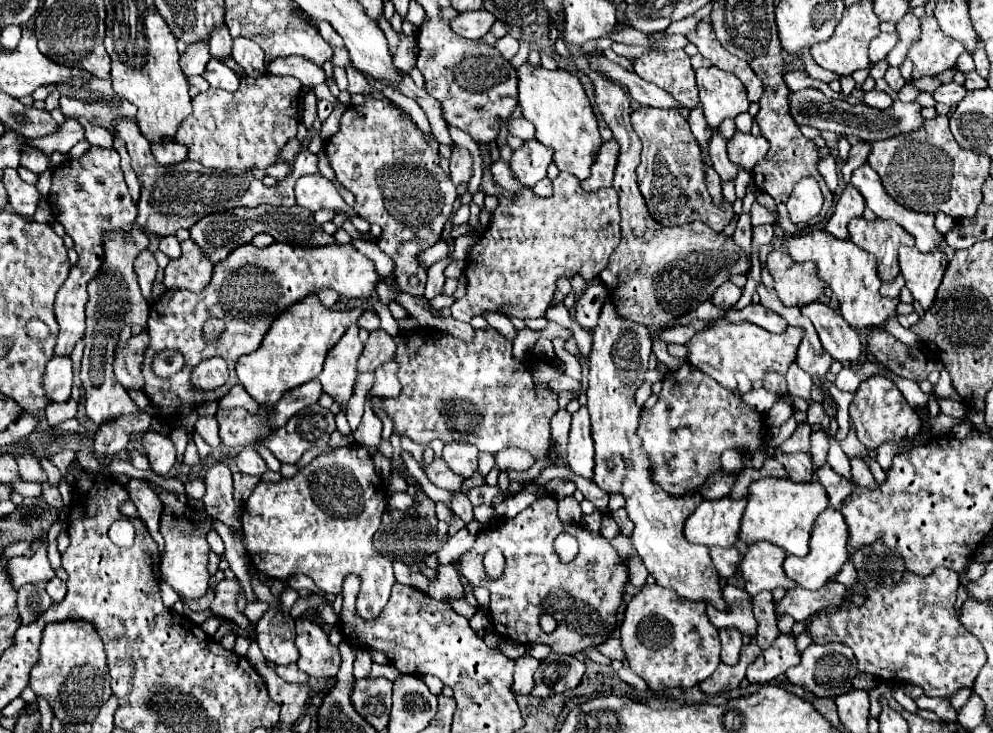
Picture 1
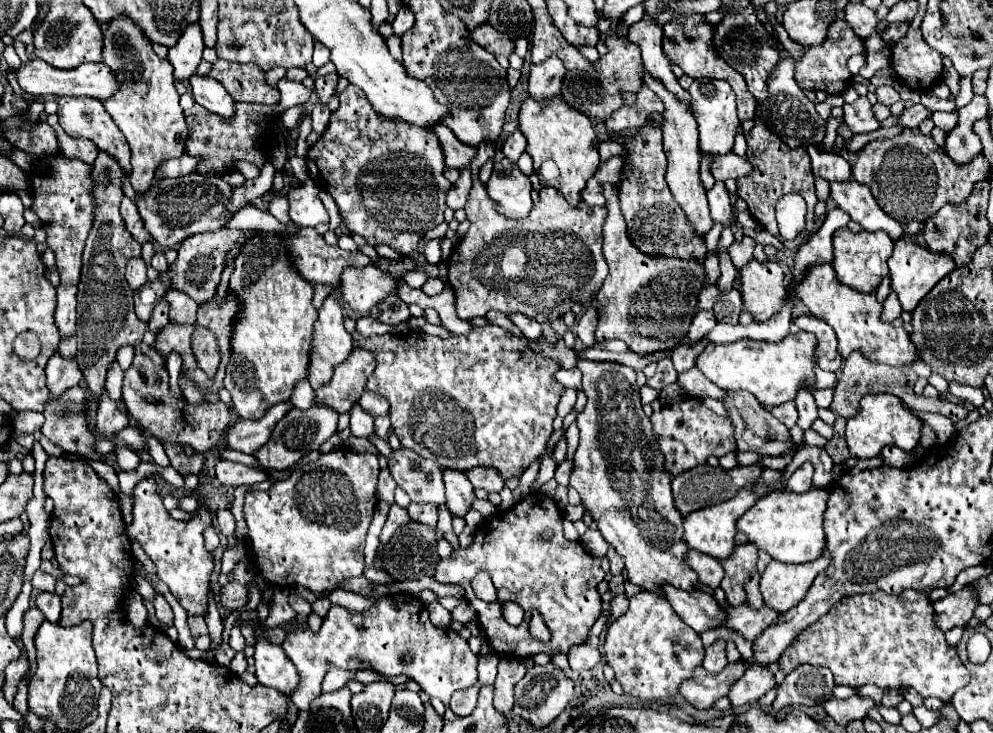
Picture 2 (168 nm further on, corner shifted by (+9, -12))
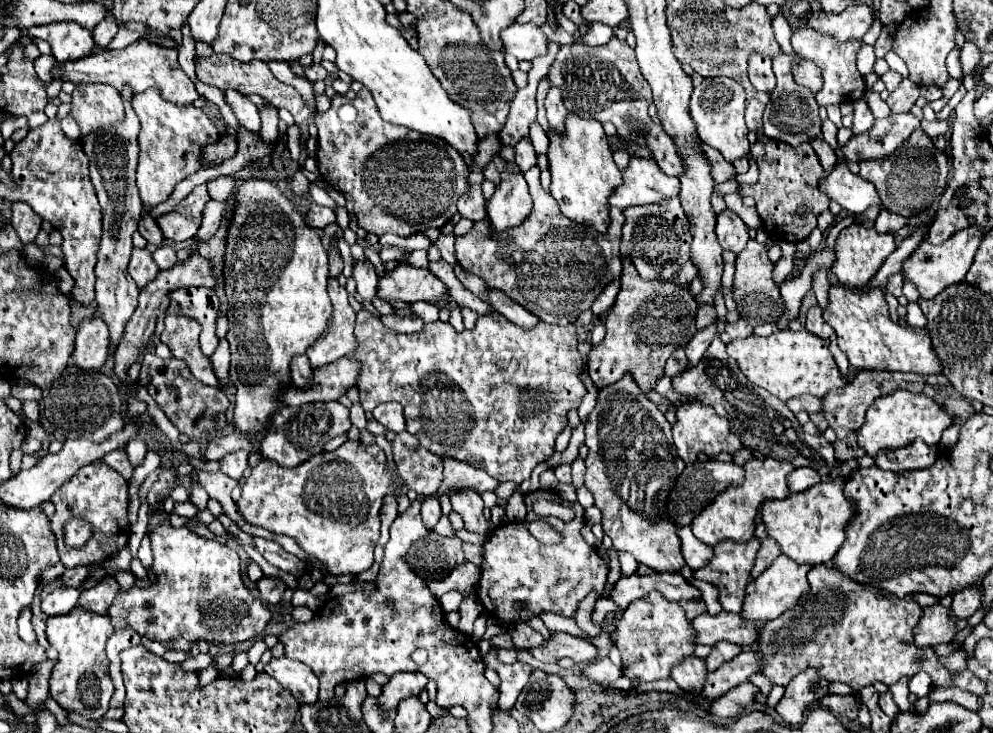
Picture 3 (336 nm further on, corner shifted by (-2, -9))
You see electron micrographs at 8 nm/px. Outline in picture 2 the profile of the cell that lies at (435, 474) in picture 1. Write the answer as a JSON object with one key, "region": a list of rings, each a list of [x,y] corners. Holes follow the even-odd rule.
{"region":[[[410,449],[392,451],[388,459],[388,469],[412,501],[416,503],[436,503],[442,505],[446,501],[444,483],[442,483],[442,469],[432,459],[424,459]]]}

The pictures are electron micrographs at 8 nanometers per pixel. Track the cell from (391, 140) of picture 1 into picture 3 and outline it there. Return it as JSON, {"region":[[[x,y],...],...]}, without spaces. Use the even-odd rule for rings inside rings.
{"region":[[[361,90],[355,100],[347,100],[341,96],[333,98],[331,110],[323,114],[315,114],[315,126],[319,130],[317,142],[317,162],[323,180],[337,192],[351,194],[353,198],[353,212],[357,216],[357,226],[383,236],[385,232],[393,232],[397,236],[411,236],[423,228],[441,228],[451,220],[457,212],[457,200],[467,192],[467,176],[469,168],[461,154],[451,148],[447,142],[435,136],[421,136],[405,126],[393,126],[379,116],[375,100],[371,98],[369,90]],[[343,104],[353,104],[357,108],[357,118],[351,124],[339,120],[337,110]]]}

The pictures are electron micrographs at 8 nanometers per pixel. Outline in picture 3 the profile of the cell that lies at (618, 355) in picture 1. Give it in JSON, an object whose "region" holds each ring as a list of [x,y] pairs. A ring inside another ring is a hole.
{"region":[[[623,378],[599,392],[597,406],[585,426],[585,444],[589,448],[585,486],[595,496],[595,506],[603,514],[603,532],[613,540],[613,548],[633,554],[639,564],[655,572],[679,572],[685,562],[679,550],[677,526],[663,518],[663,506],[667,490],[685,464],[675,454],[671,424],[665,414],[639,394],[631,378]]]}

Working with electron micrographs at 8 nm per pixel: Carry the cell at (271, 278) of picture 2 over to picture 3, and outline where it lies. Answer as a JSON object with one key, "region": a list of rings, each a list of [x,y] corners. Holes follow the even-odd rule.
{"region":[[[249,176],[237,186],[237,192],[233,194],[233,218],[227,228],[225,246],[223,276],[225,296],[229,302],[227,342],[231,346],[229,378],[237,388],[233,422],[239,432],[253,436],[261,432],[269,416],[279,410],[279,384],[291,382],[291,358],[305,354],[307,346],[315,344],[331,318],[331,300],[327,294],[327,250],[319,232],[311,230],[293,202],[263,176]]]}

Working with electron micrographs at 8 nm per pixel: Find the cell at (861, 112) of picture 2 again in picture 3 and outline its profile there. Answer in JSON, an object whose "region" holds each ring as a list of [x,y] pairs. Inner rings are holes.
{"region":[[[859,100],[859,102],[855,102],[853,104],[853,116],[855,116],[855,120],[853,120],[853,134],[861,134],[863,130],[867,130],[867,128],[871,128],[871,122],[875,122],[875,118],[873,118],[873,114],[871,114],[871,110],[869,110],[869,106],[865,104],[865,100]]]}

